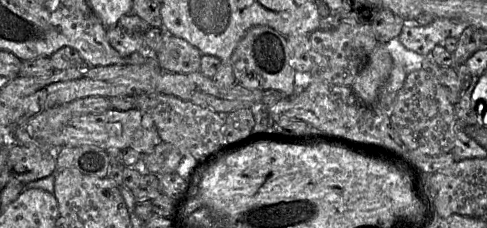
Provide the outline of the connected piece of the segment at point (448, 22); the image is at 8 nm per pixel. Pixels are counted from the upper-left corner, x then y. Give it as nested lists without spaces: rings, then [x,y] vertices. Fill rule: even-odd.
[[[436,17],[428,25],[419,25],[417,21],[405,21],[399,34],[404,47],[423,56],[430,56],[436,45],[442,45],[447,37],[459,39],[468,25],[444,17]]]

